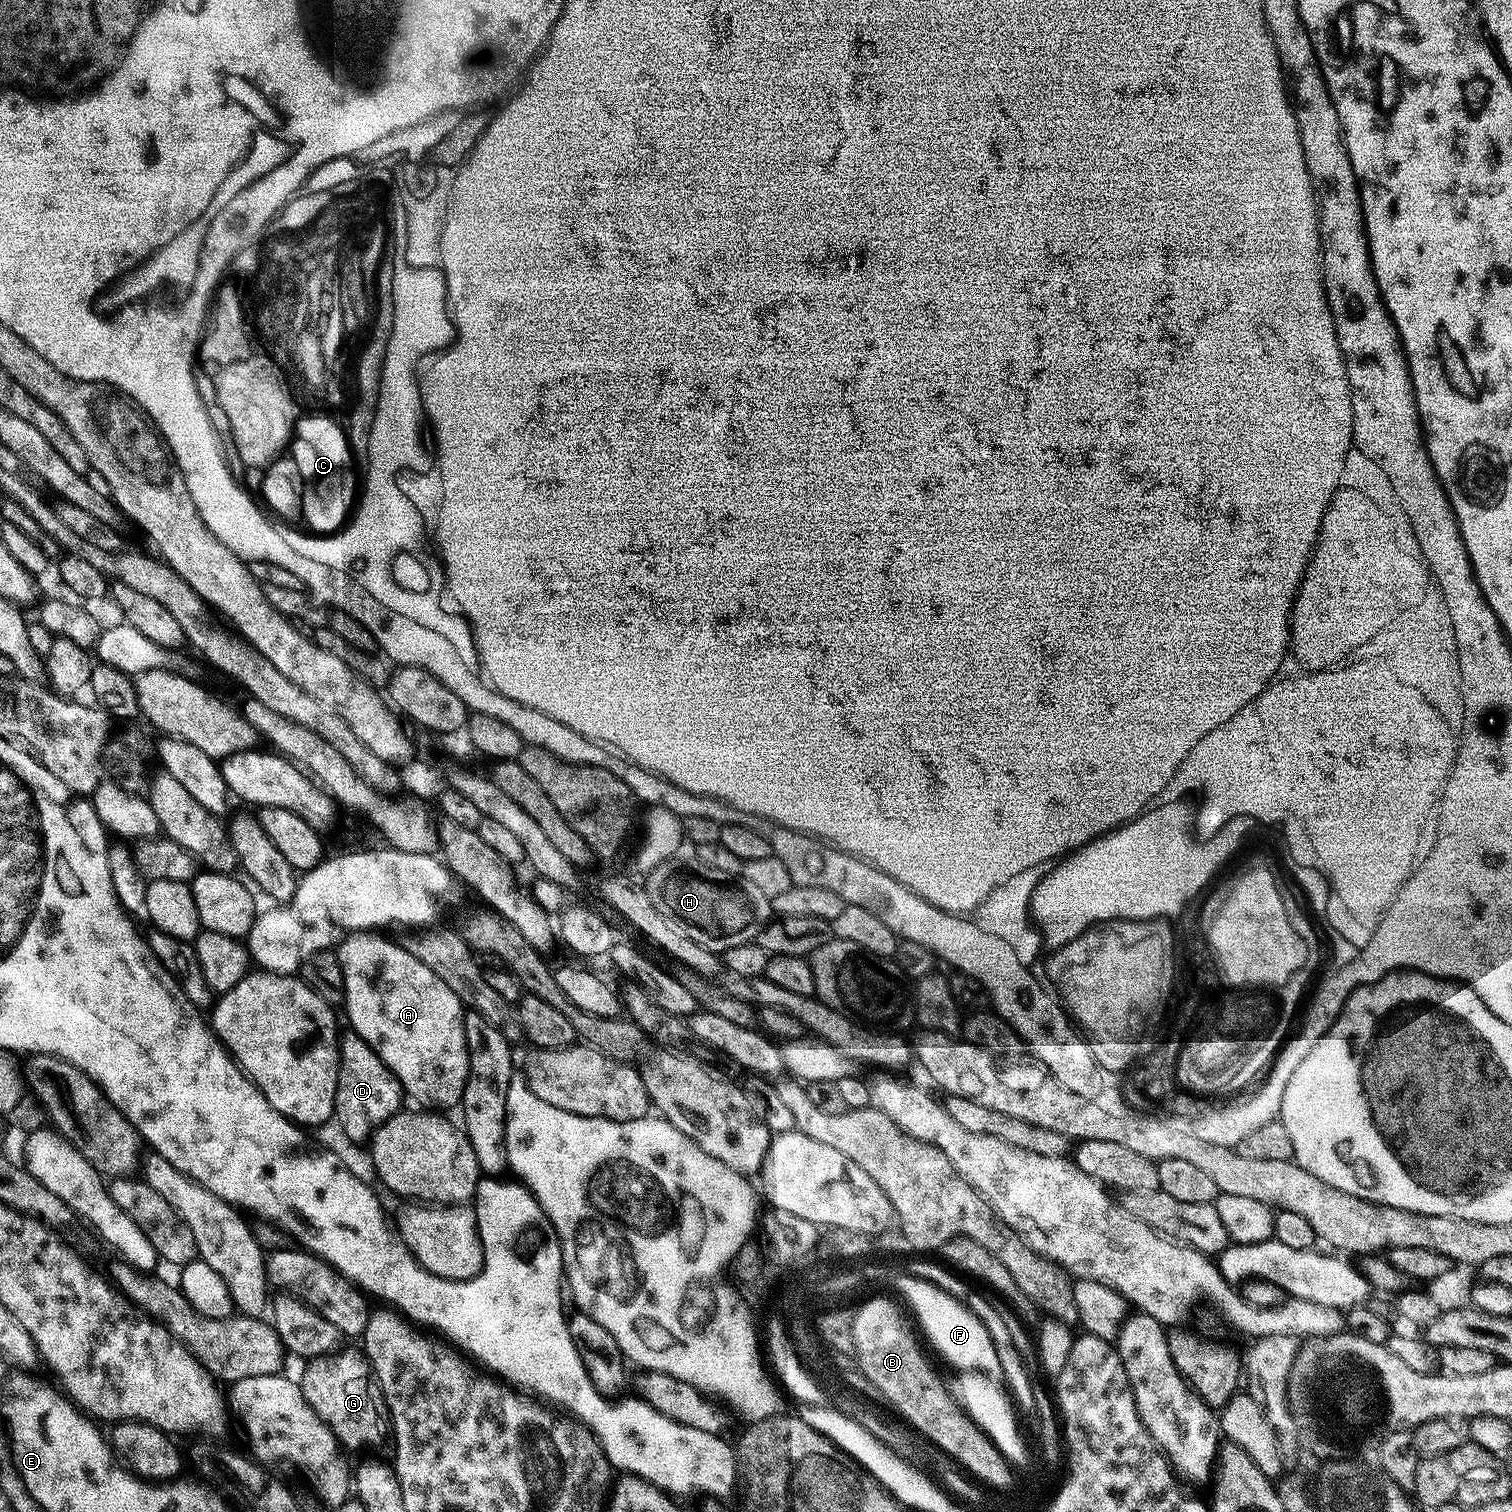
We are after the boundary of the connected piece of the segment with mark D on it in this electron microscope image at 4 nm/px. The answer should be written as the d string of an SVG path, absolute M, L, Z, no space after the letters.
M348 1030L340 1037L340 1069L338 1070L338 1086L336 1087L335 1123L340 1123L340 1128L352 1140L367 1141L375 1133L377 1128L397 1112L401 1111L400 1096L402 1089L396 1081L396 1075L378 1058L378 1054L357 1032Z

